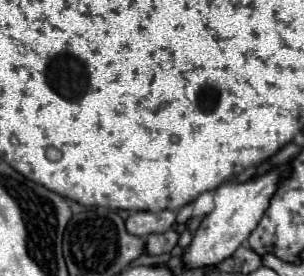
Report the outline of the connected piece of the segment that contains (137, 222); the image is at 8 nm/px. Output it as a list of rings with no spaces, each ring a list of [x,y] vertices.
[[[137,211],[127,217],[125,225],[131,235],[147,237],[151,233],[163,233],[163,231],[171,229],[171,225],[175,223],[175,215],[177,215],[175,211],[159,211],[159,213]]]

